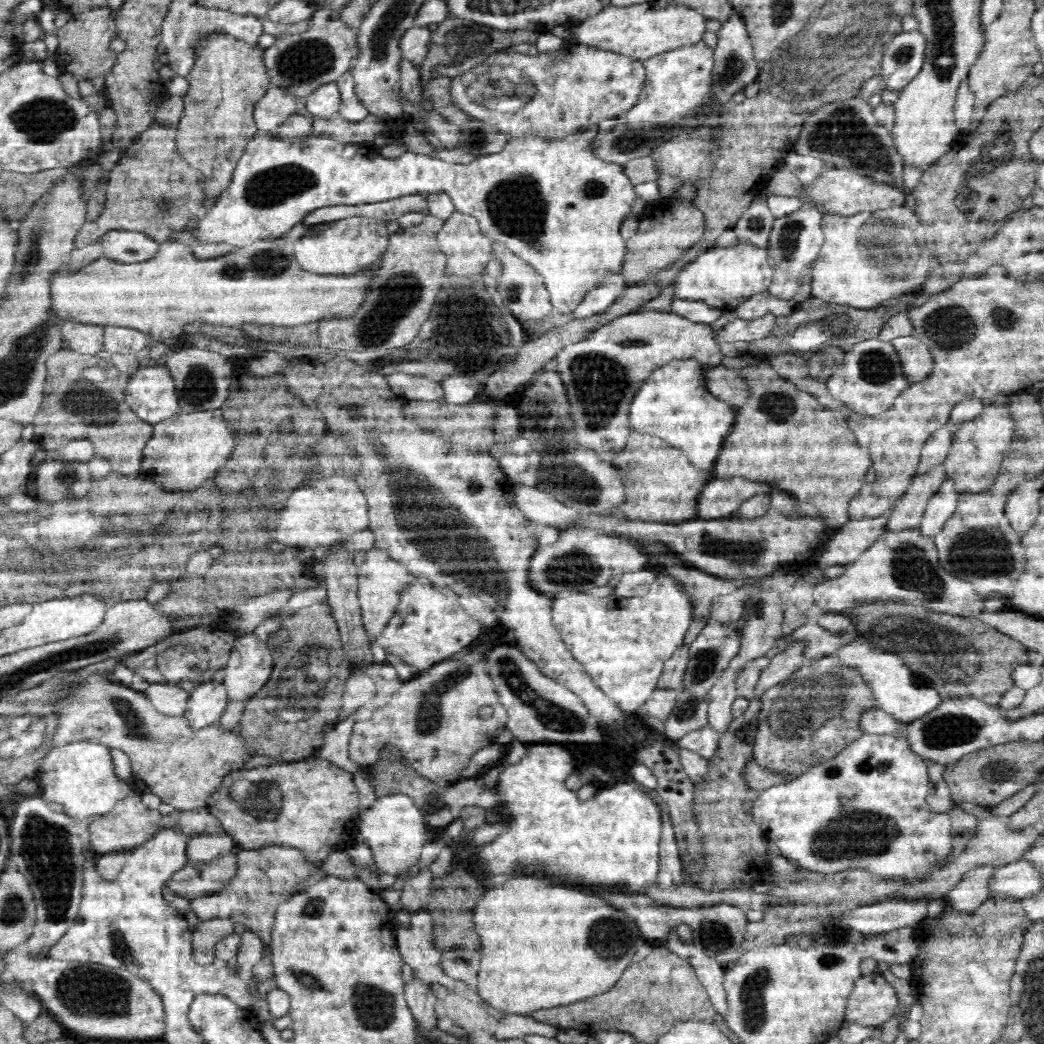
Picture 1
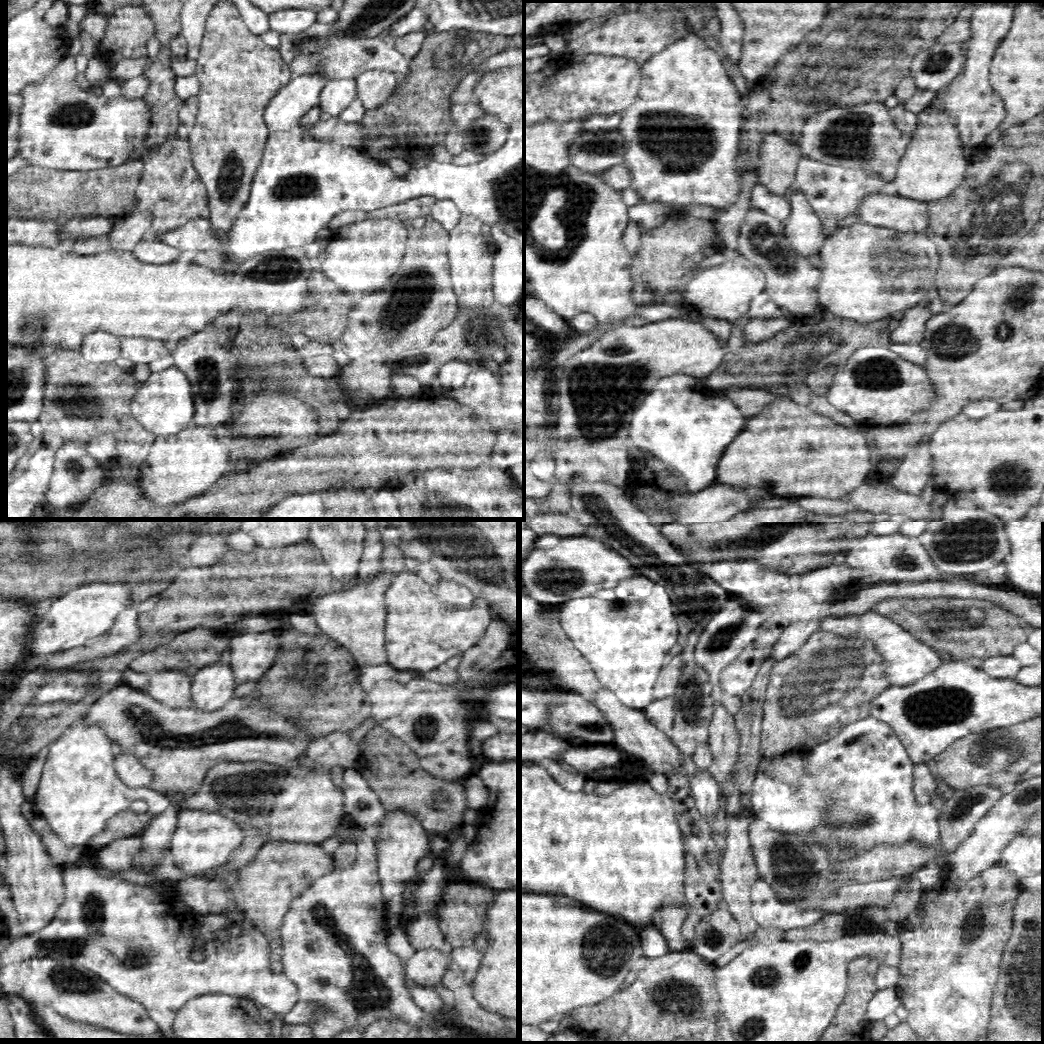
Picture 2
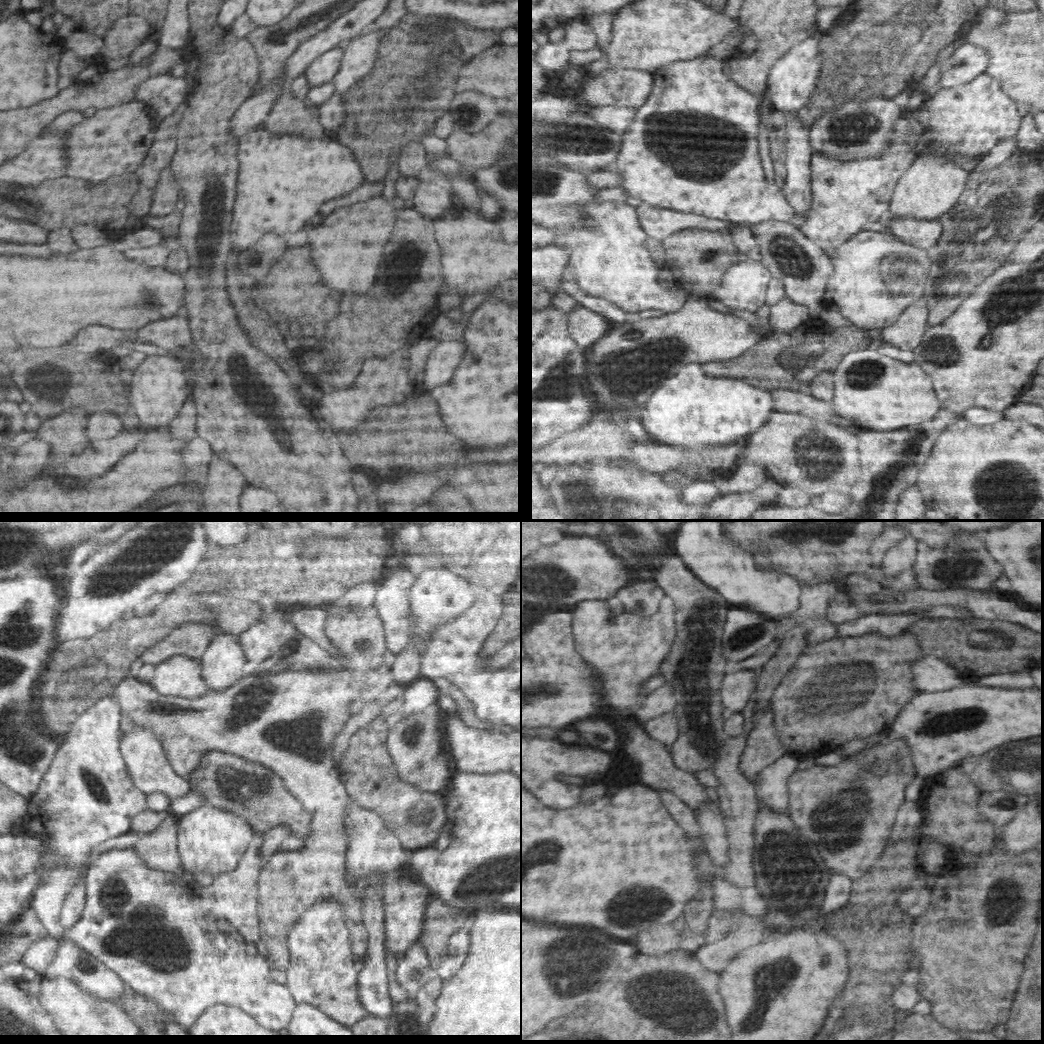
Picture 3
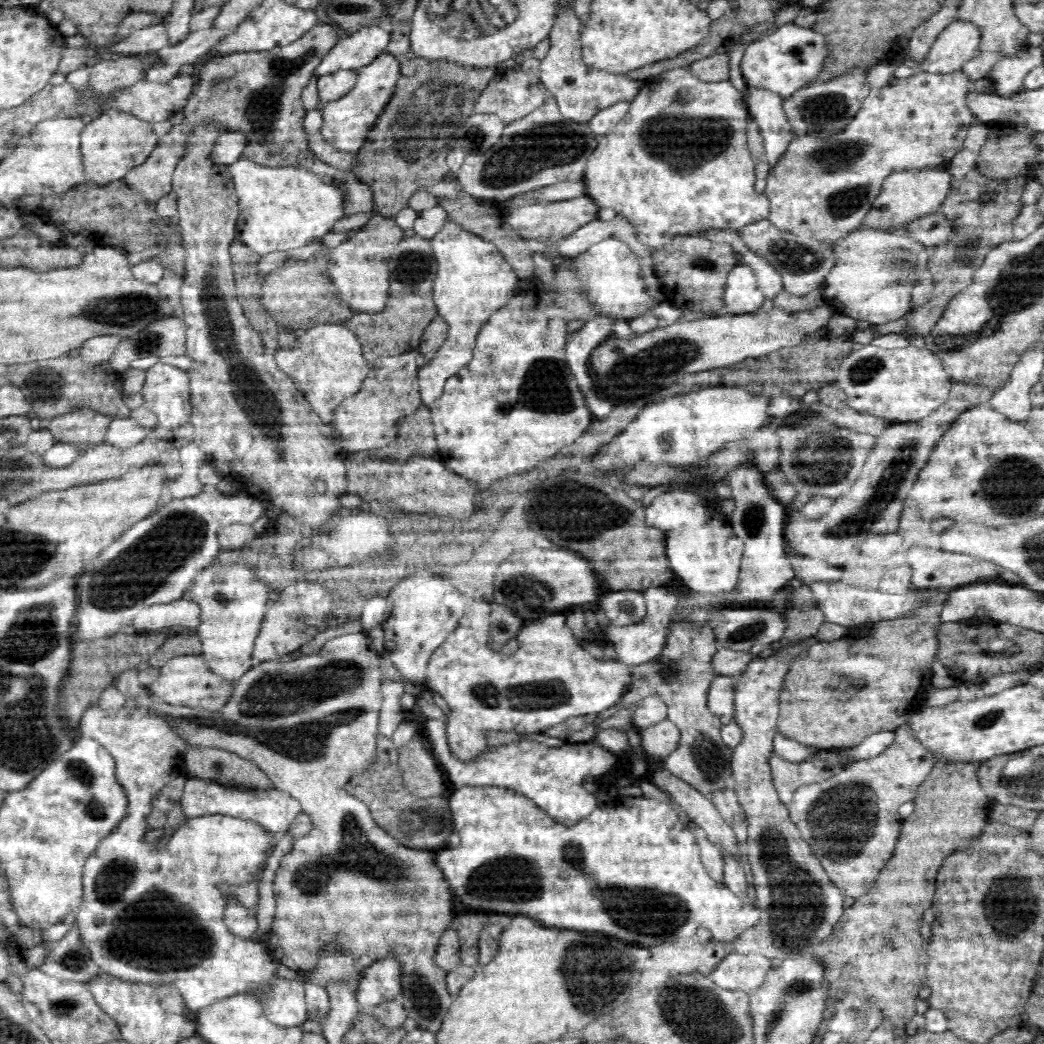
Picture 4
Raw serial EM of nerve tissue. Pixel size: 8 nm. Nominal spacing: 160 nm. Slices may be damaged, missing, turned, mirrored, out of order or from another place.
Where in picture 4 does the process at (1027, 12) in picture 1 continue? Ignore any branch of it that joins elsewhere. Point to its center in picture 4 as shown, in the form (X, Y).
(1002, 34)

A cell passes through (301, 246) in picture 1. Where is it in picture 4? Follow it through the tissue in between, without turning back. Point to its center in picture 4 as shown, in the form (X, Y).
(359, 268)

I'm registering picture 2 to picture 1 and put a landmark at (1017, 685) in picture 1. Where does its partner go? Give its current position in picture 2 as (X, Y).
(1007, 659)

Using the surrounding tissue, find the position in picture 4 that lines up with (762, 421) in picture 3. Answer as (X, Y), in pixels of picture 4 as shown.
(757, 425)

